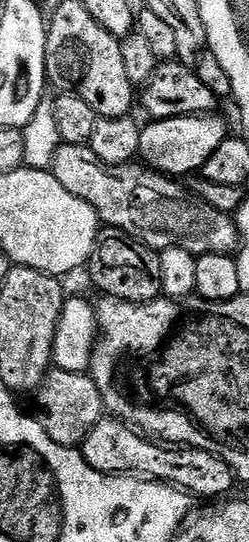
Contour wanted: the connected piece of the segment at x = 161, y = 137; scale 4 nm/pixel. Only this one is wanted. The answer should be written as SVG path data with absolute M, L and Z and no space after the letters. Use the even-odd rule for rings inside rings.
M218 115L201 117L173 117L163 121L151 120L140 135L140 157L149 168L174 179L185 173L197 174L208 163L208 158L220 143L224 143L228 130ZM146 160L146 161L145 161Z

